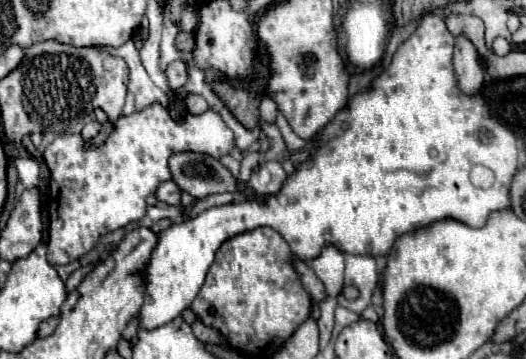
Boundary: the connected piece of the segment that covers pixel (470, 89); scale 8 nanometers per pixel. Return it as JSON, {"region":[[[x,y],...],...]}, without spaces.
{"region":[[[457,37],[455,53],[453,53],[453,71],[457,77],[457,87],[465,95],[477,95],[483,85],[483,65],[479,61],[477,49],[467,37]]]}

